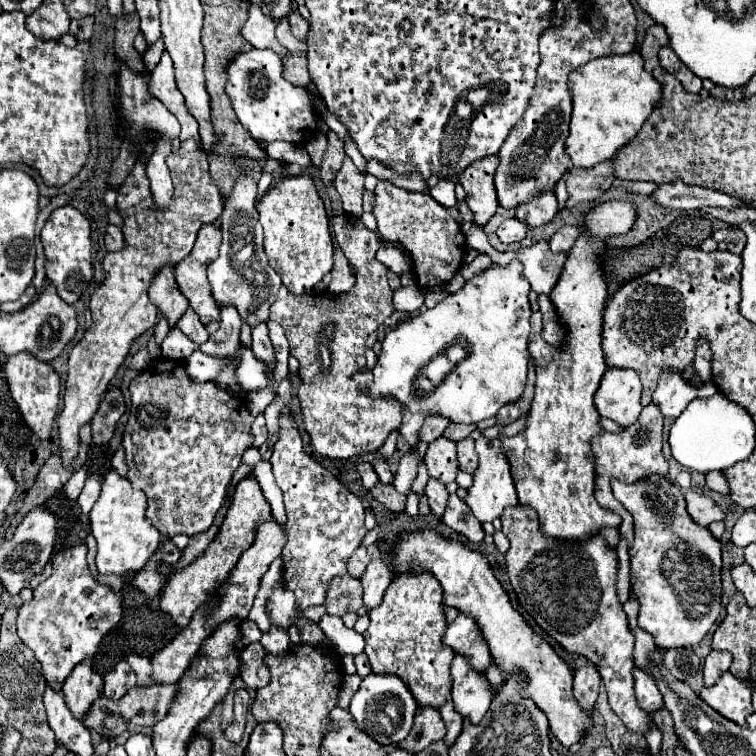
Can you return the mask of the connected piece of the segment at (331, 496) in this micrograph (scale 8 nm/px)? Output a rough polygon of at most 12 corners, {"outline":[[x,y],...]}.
{"outline":[[281,413],[285,587],[305,611],[367,535],[365,507]]}

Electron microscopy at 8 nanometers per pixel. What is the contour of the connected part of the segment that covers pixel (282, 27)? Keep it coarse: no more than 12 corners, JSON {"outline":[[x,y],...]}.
{"outline":[[289,21],[277,23],[277,39],[287,49],[283,75],[307,87],[305,41],[293,37]]}

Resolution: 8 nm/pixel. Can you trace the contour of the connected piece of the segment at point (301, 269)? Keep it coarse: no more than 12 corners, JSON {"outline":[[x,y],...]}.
{"outline":[[307,173],[257,203],[269,265],[293,295],[333,267],[329,217]]}

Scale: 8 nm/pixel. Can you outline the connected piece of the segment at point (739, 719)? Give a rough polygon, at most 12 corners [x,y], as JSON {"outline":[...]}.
{"outline":[[727,671],[699,697],[723,717],[745,725],[753,713],[751,681]]}

